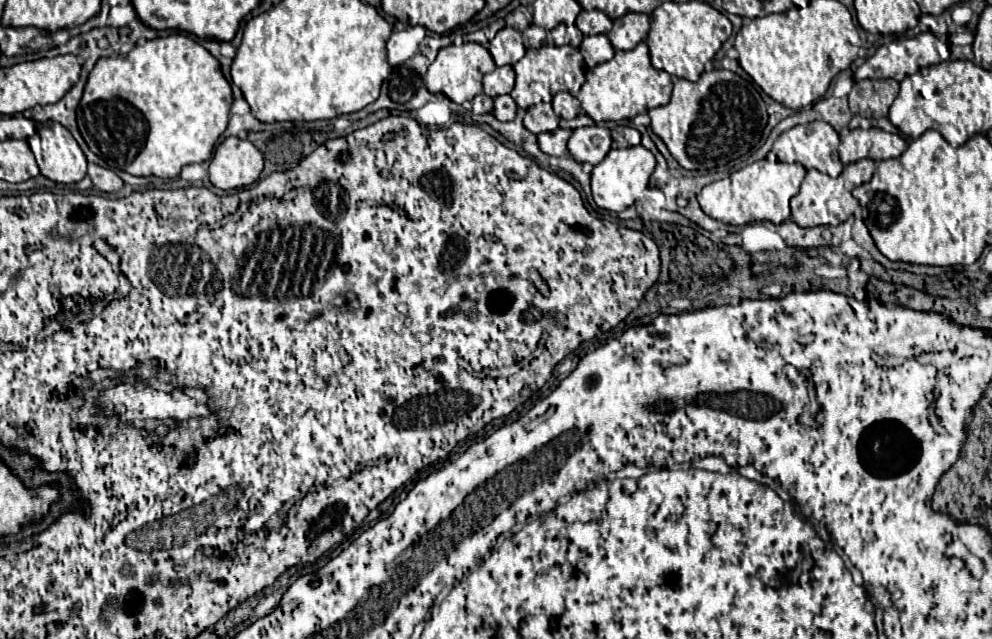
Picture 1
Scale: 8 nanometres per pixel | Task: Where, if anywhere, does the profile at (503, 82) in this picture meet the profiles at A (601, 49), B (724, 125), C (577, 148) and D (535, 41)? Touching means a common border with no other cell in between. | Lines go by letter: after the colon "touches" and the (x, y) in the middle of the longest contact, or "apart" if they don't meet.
A: apart
B: apart
C: apart
D: apart

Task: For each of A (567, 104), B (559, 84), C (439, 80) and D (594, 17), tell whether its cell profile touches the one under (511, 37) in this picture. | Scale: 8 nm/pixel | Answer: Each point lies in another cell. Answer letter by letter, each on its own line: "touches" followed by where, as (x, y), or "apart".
A: apart
B: touches (521, 58)
C: touches (491, 55)
D: apart

